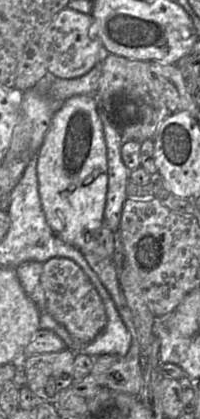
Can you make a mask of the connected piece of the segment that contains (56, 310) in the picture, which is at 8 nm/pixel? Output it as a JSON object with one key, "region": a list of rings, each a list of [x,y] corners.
{"region":[[[63,257],[46,261],[41,285],[46,296],[47,312],[76,340],[83,344],[90,343],[105,329],[107,315],[104,303],[87,274],[74,261]]]}

